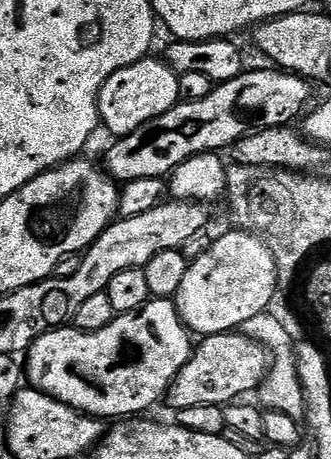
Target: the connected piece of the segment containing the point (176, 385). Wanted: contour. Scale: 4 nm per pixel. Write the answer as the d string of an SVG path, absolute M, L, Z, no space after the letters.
M241 331L207 336L197 341L188 362L170 383L168 401L174 410L188 406L229 406L241 401L245 392L257 393L271 365L272 356L266 345L259 344Z

